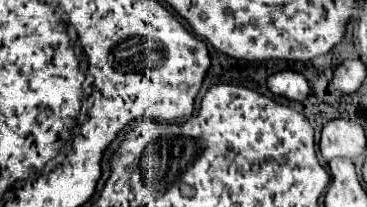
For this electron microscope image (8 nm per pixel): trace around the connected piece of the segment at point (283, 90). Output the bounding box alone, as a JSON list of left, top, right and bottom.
[267,70,309,100]

